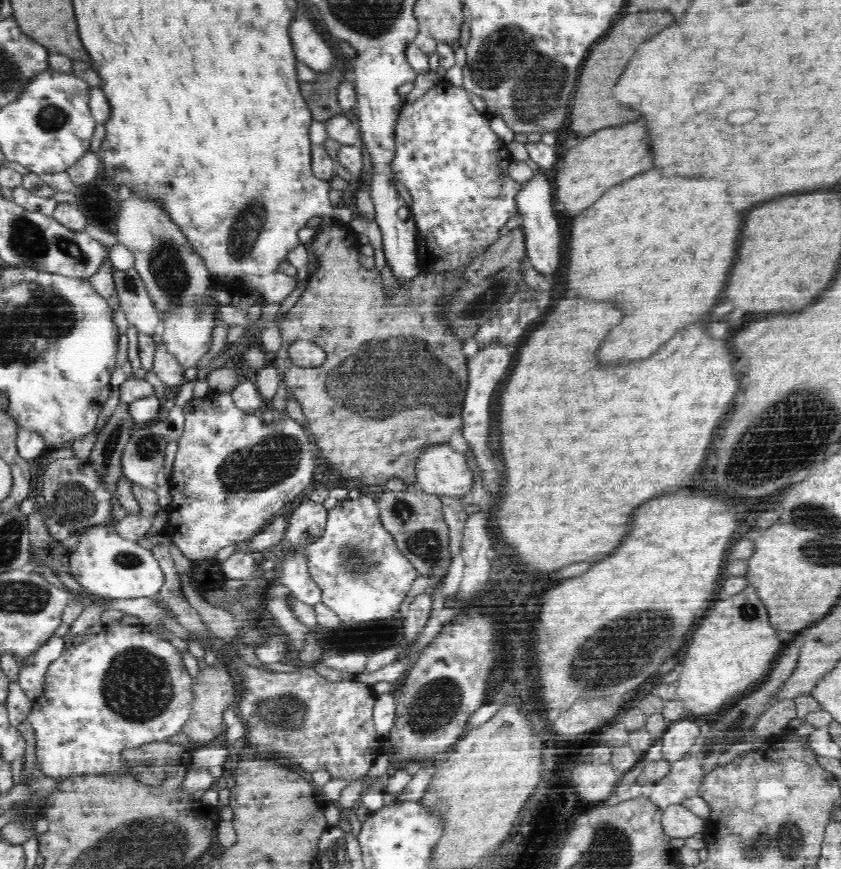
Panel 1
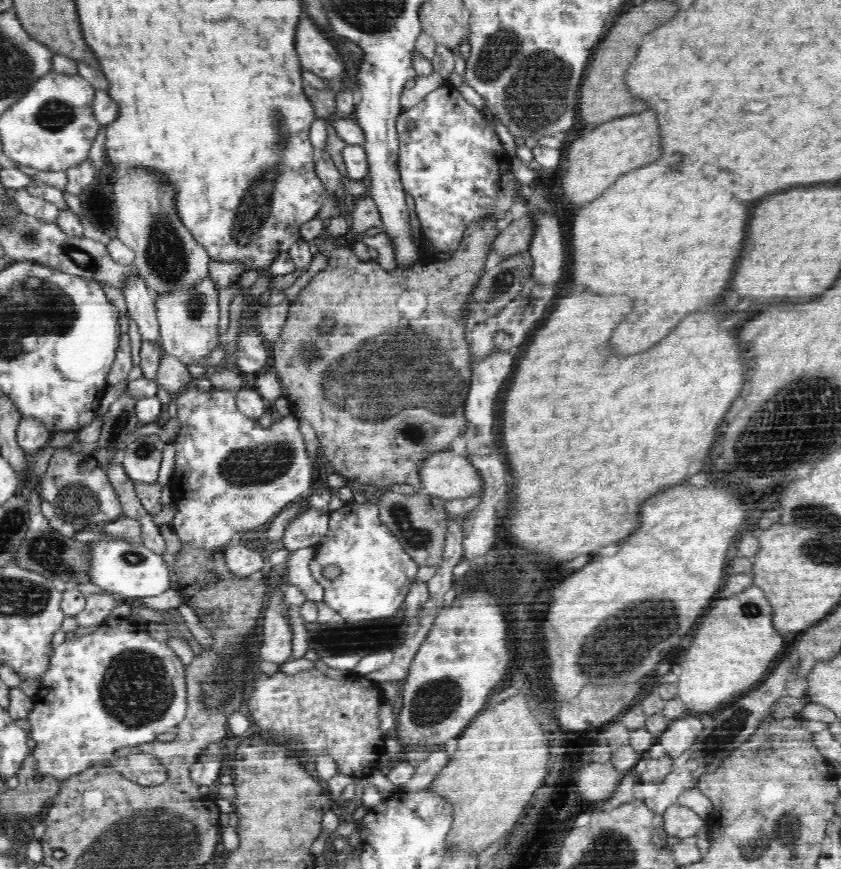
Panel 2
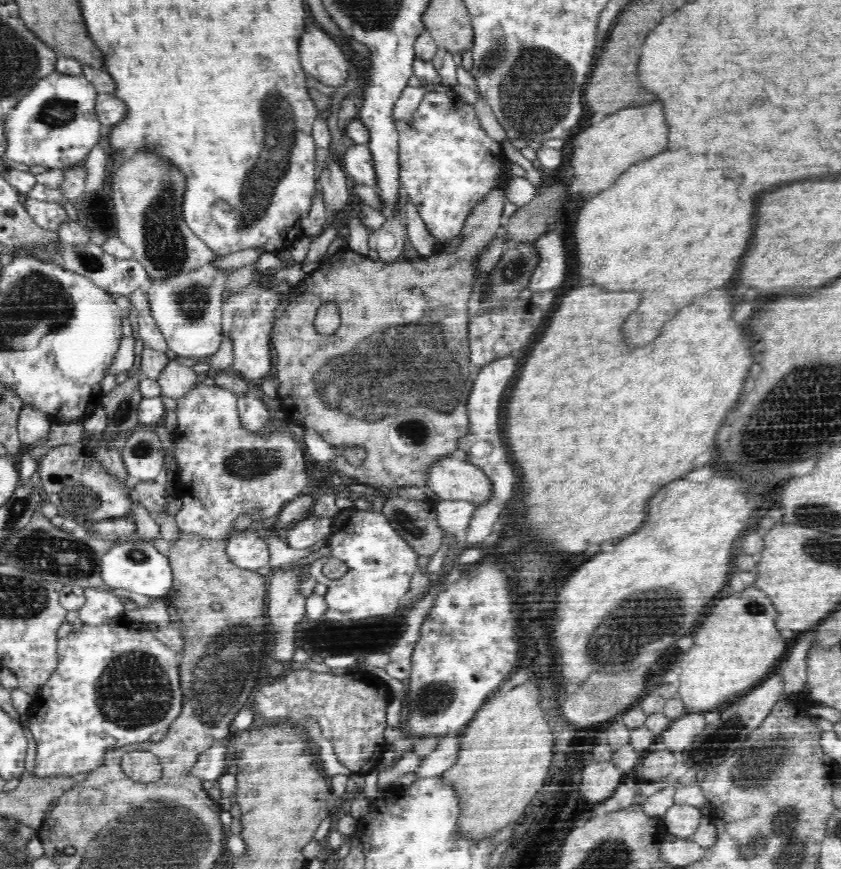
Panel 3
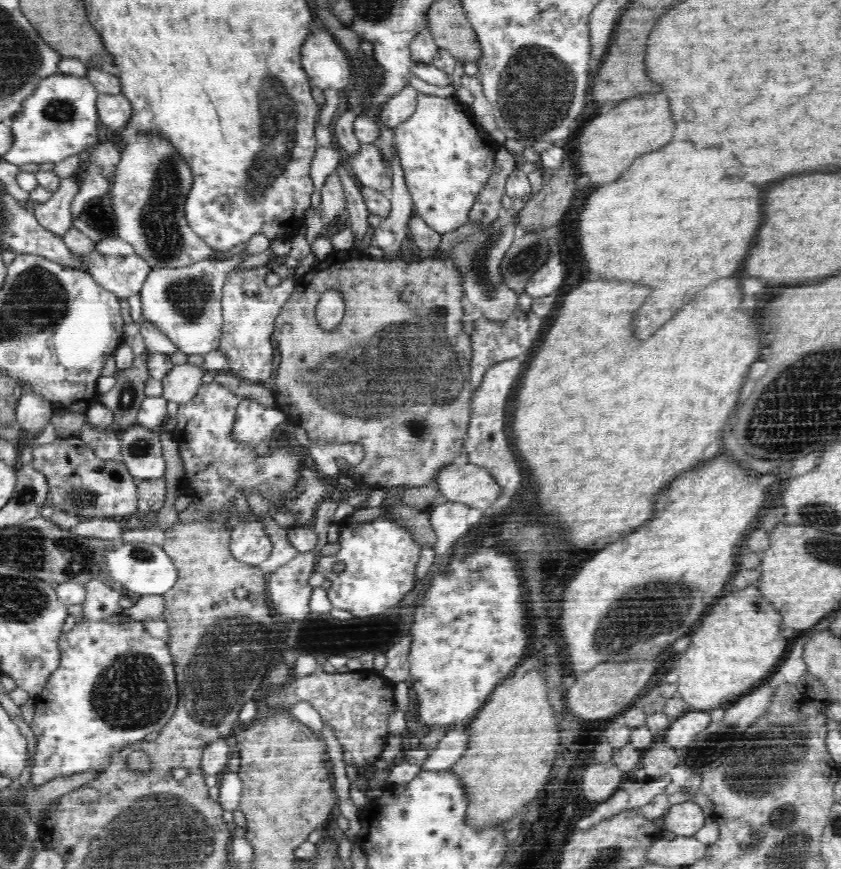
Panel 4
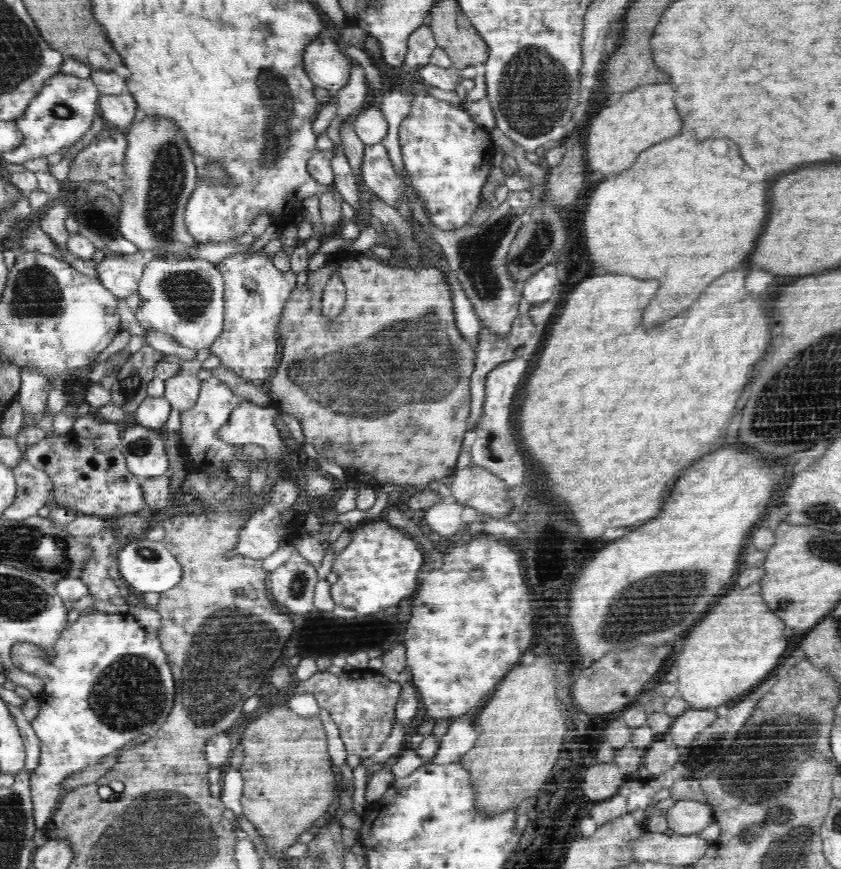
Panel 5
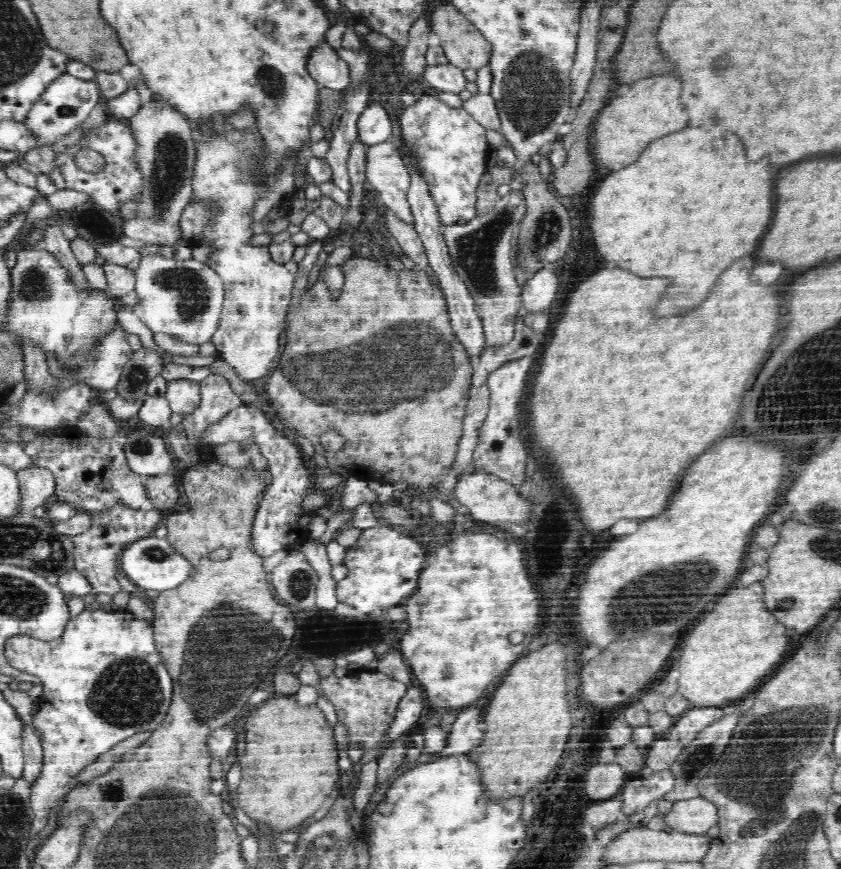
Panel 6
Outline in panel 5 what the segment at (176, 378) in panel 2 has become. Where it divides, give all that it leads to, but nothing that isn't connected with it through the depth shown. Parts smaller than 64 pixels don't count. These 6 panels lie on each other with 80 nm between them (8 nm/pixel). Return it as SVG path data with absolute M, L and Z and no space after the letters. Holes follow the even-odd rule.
M202 348L196 358L190 361L181 360L181 371L165 380L163 397L170 402L173 409L182 412L194 406L201 388L198 372L202 370L202 362L209 355L210 348Z

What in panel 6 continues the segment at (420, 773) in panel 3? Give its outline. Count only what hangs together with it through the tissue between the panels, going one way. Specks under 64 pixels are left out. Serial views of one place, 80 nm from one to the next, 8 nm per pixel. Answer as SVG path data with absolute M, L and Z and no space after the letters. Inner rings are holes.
M481 699L459 711L447 734L446 746L440 752L441 758L470 752L480 744L484 736L482 720L486 703L486 700Z

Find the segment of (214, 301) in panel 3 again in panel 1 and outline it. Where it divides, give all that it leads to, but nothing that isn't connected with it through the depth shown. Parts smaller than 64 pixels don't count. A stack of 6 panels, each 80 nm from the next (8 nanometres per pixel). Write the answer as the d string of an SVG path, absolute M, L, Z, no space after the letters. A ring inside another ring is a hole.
M208 290L205 298L198 301L196 307L185 305L180 309L162 314L164 318L161 318L159 338L166 345L168 352L183 366L184 370L196 367L200 358L210 350L212 329L215 327L214 323L220 310L218 303L213 302L209 297Z

